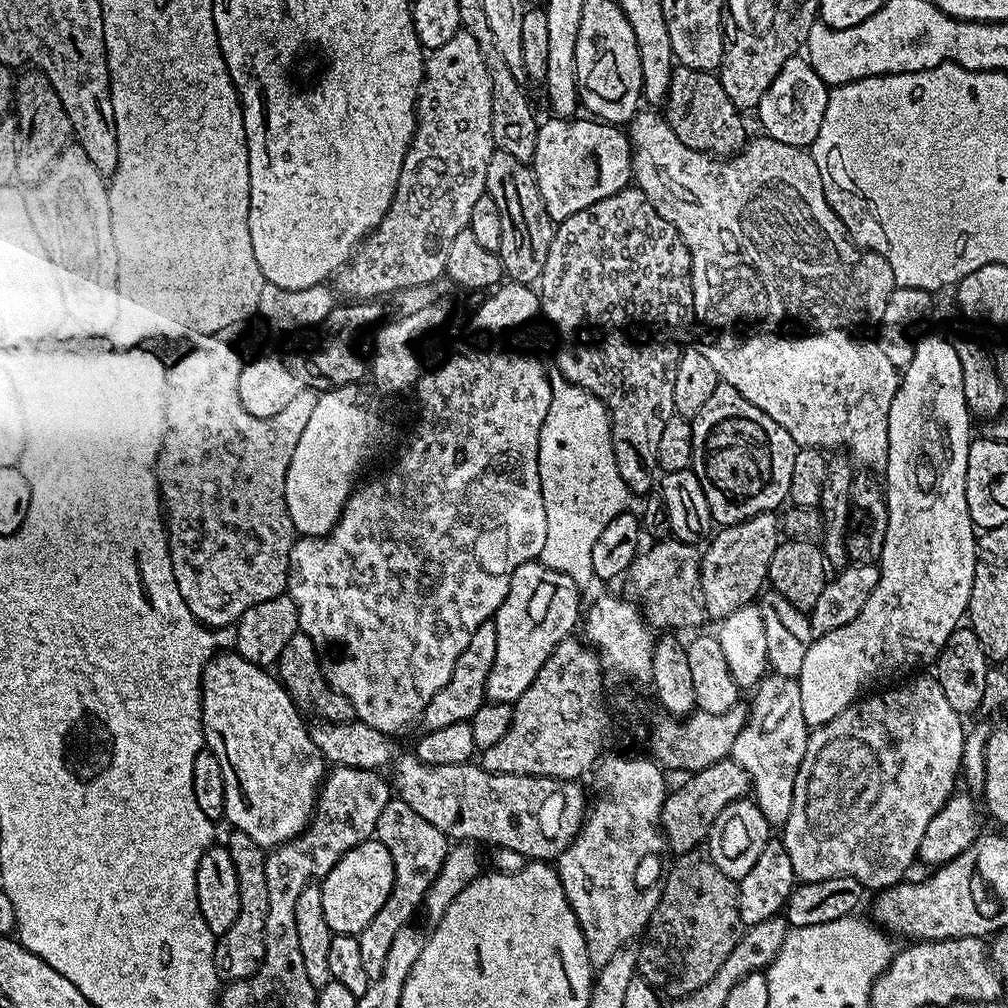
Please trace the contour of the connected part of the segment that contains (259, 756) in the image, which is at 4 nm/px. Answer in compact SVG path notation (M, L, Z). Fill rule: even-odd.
M228 646L225 652L216 652L212 657L207 657L206 663L203 665L200 673L200 687L204 694L204 721L206 722L206 730L208 731L208 743L216 753L223 758L226 766L226 782L228 783L228 806L230 816L235 823L246 826L246 830L250 830L255 836L267 838L276 828L276 823L284 816L284 811L288 808L288 803L299 794L304 788L304 783L308 779L315 777L318 772L318 753L315 748L313 739L309 732L309 725L304 724L304 720L300 717L300 712L296 709L297 702L292 693L284 687L283 681L271 667L255 663L251 659L247 659L241 650L234 646Z

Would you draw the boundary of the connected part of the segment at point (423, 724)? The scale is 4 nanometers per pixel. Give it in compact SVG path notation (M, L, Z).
M494 619L483 620L470 634L466 646L454 654L452 665L448 668L446 678L434 691L424 699L416 712L407 717L394 733L394 740L401 749L415 749L417 742L430 730L438 730L438 726L450 726L450 722L463 724L472 719L474 710L482 703L484 695L484 679L486 670L490 670L490 658L494 658Z

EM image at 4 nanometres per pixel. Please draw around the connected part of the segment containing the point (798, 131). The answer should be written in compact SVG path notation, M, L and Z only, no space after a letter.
M797 58L786 66L786 72L763 106L760 107L758 119L763 135L774 138L774 142L782 142L787 148L815 149L816 143L822 138L822 130L826 128L834 96L828 89L814 78L814 70L809 66L807 59Z

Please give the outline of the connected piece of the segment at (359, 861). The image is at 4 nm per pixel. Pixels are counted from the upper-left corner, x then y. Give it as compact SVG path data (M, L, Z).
M369 834L344 846L332 860L323 865L320 876L322 910L326 910L329 929L359 928L366 918L370 918L370 910L378 906L391 878L390 850L386 850L386 842L382 842L380 836Z

